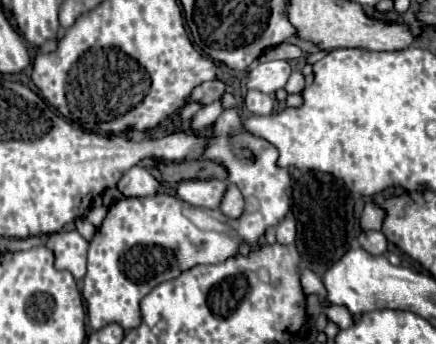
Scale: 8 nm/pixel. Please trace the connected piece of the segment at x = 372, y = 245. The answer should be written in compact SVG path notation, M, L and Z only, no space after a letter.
M361 232L359 234L359 244L365 248L369 254L385 254L387 252L387 238L383 232Z

